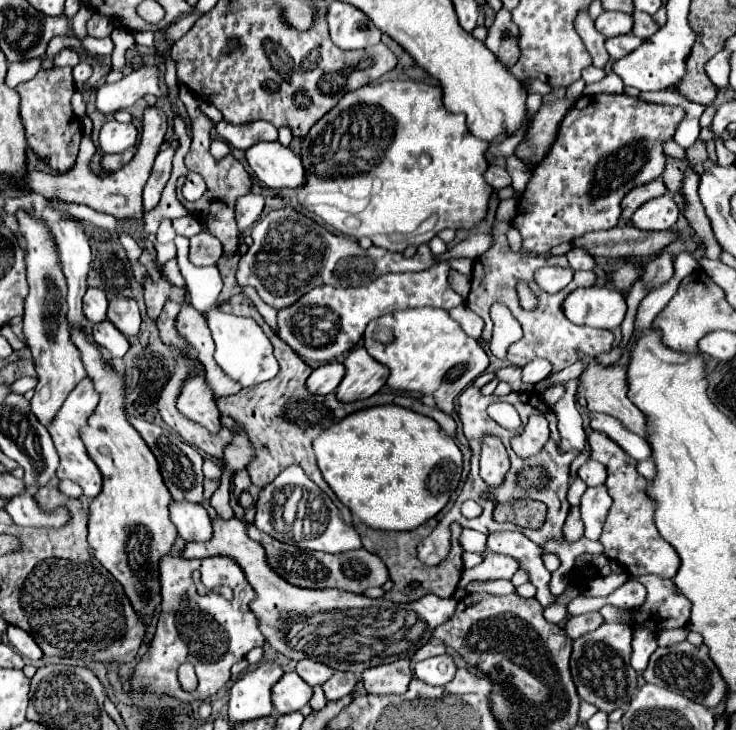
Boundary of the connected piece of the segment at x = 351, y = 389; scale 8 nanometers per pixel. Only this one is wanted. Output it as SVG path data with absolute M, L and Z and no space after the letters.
M365 347L353 349L345 359L345 377L337 387L337 399L343 403L353 403L367 399L377 393L387 381L387 367L377 363Z

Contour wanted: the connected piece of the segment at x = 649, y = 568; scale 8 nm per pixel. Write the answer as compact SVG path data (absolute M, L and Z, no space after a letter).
M591 431L589 445L591 445L591 459L603 463L607 469L609 477L605 481L605 487L613 499L613 505L605 517L603 531L599 537L599 543L603 545L603 555L611 561L619 561L619 565L629 575L655 573L673 579L679 569L679 557L675 549L659 535L653 523L655 501L645 493L649 487L649 479L637 473L637 461L629 457L603 431Z

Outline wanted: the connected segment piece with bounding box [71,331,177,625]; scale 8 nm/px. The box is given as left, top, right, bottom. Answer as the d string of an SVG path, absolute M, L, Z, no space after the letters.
M71 331L71 339L81 353L83 367L93 379L99 393L99 405L81 429L87 453L103 475L103 491L89 507L89 537L95 559L123 585L135 613L145 625L151 623L155 609L161 605L159 595L159 559L169 555L175 543L175 527L169 521L171 493L159 473L159 463L141 435L131 427L125 415L125 383L121 373L103 367L103 355L79 331Z

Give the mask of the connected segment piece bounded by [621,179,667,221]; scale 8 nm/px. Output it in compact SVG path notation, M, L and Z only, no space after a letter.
M659 179L647 183L647 185L641 185L641 187L631 189L631 191L623 197L623 203L621 203L623 213L621 213L621 217L627 221L627 219L635 213L637 207L641 207L643 203L647 203L647 201L651 201L651 199L655 199L655 197L661 197L661 195L665 195L665 193L667 193L667 187L665 187Z

